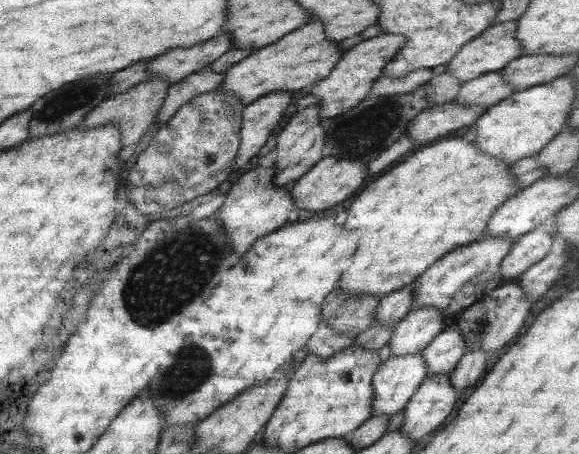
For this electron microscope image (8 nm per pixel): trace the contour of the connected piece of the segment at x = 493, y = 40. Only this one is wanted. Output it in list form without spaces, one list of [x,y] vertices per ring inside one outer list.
[[[518,21],[492,24],[482,35],[460,48],[459,55],[456,55],[446,66],[446,73],[454,80],[464,84],[481,77],[483,74],[501,71],[512,61],[518,60],[520,56],[525,54],[524,45],[519,41],[517,33],[519,33]]]

